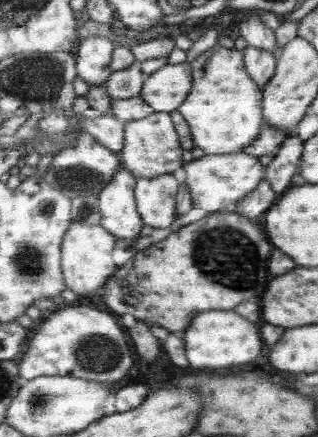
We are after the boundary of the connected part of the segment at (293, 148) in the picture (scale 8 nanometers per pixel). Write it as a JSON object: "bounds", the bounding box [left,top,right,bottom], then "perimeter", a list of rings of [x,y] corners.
{"bounds":[263,134,302,193],"perimeter":[[[294,134],[284,138],[272,160],[265,166],[263,178],[274,193],[282,193],[284,189],[288,189],[290,178],[297,170],[302,142]]]}

